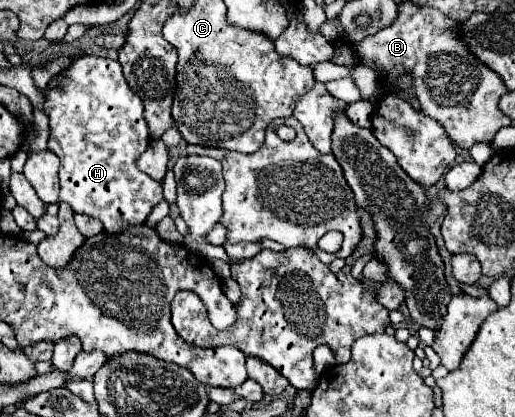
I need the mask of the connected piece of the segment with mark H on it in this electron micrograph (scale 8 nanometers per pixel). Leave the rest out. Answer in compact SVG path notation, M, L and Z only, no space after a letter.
M79 56L67 70L57 74L57 84L55 88L49 86L45 90L45 100L45 114L49 116L51 126L47 150L57 154L61 160L59 202L69 204L75 214L95 216L103 222L105 232L109 234L119 234L131 226L145 224L151 210L163 200L163 188L159 182L137 168L139 156L149 146L149 128L147 120L143 118L143 102L129 88L121 72L121 64L101 56Z

